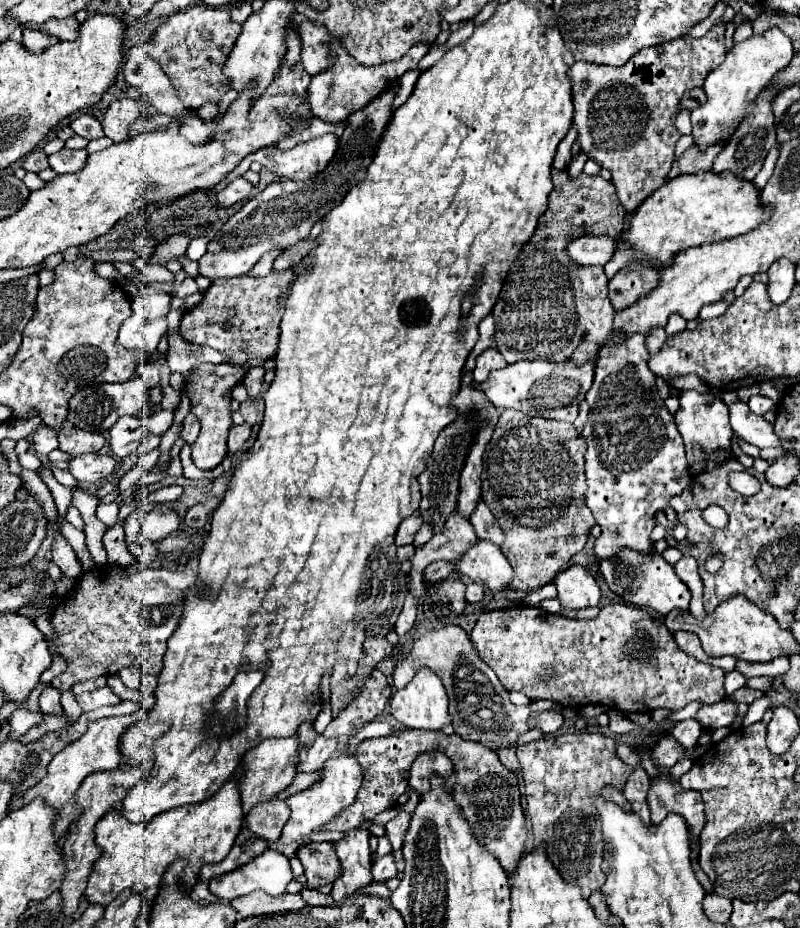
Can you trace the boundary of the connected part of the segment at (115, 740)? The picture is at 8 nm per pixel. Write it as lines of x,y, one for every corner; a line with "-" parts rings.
141,706
135,714
129,714
129,716
111,716
111,718
99,718
99,720
91,722
89,728
87,728
87,732
85,732
79,740
71,742
69,746
65,746
61,752
55,754
55,758
51,760
51,764
49,764
49,768
47,768
47,770
49,770
47,776
45,776
39,784
35,784
31,790
27,790
25,796
17,796
15,800
11,800
9,808
11,808
11,810
17,810
17,808
29,804
33,798
41,796
49,806
55,806
55,808
57,808
59,814
57,814
57,820
55,820
55,834
57,834
57,836
63,836
63,834
67,832
67,826
69,826
69,824
79,816
79,812
81,812
81,806
79,806
77,800
75,800
75,792
77,792
77,788
81,786
81,780
85,780
85,776
89,776
89,774
93,774
93,772
115,770
115,768
119,766
119,762
121,762
119,736
115,736
115,720
121,720
121,722
123,722
123,720
133,720
133,722
137,722
137,720
141,720
145,714
147,714
147,708

